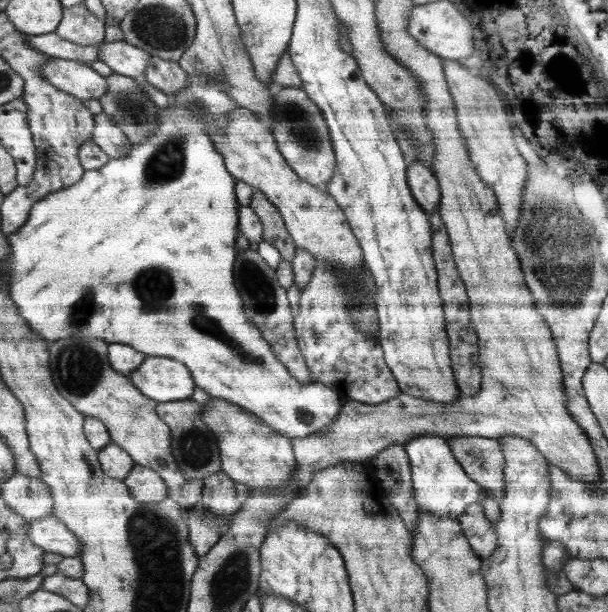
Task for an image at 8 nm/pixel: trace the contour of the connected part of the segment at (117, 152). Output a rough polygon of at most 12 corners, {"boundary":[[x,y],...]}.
{"boundary":[[105,112],[94,116],[92,141],[110,159],[132,144]]}

